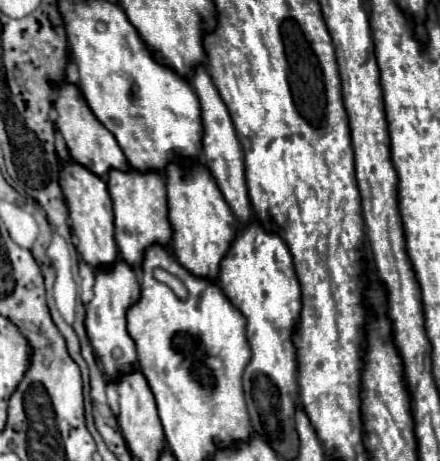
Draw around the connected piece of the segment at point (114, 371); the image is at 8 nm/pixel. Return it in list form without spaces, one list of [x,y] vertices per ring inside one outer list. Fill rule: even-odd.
[[[116,260],[112,270],[98,270],[94,284],[94,298],[86,306],[86,330],[96,356],[102,362],[104,376],[116,382],[120,374],[132,372],[136,366],[136,348],[126,328],[126,310],[140,298],[138,272],[124,260]]]

